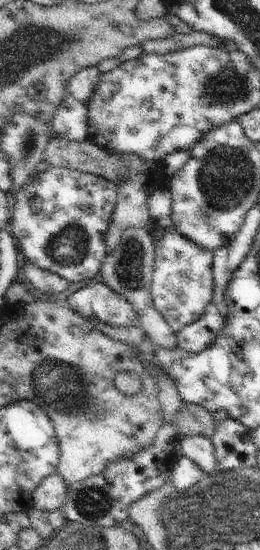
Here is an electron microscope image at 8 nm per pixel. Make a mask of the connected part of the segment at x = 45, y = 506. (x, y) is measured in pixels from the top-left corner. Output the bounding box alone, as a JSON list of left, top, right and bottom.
[32,472,68,513]

